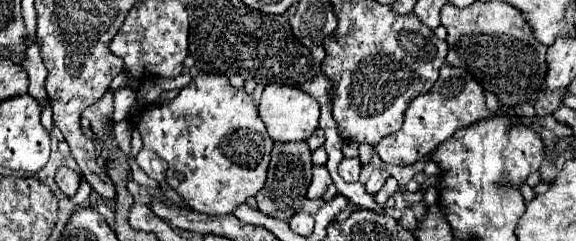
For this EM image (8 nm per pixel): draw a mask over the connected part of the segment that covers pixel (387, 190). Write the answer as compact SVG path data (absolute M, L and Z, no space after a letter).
M389 177L387 183L381 187L381 191L375 195L375 197L377 197L377 203L379 203L379 205L385 205L385 201L387 201L395 191L397 191L397 187L399 187L397 181L395 181L393 177Z

